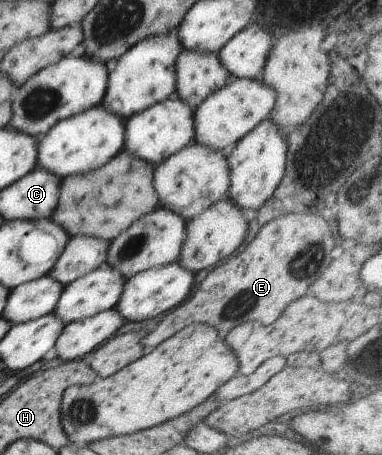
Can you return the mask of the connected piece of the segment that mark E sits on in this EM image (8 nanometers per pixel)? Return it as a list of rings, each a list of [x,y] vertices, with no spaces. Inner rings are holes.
[[[291,213],[271,219],[259,229],[251,243],[231,260],[211,271],[187,300],[169,311],[155,331],[142,340],[148,350],[159,346],[191,323],[215,326],[221,334],[241,322],[257,320],[271,324],[297,298],[307,294],[309,286],[329,266],[333,252],[333,236],[329,224],[315,214]]]

